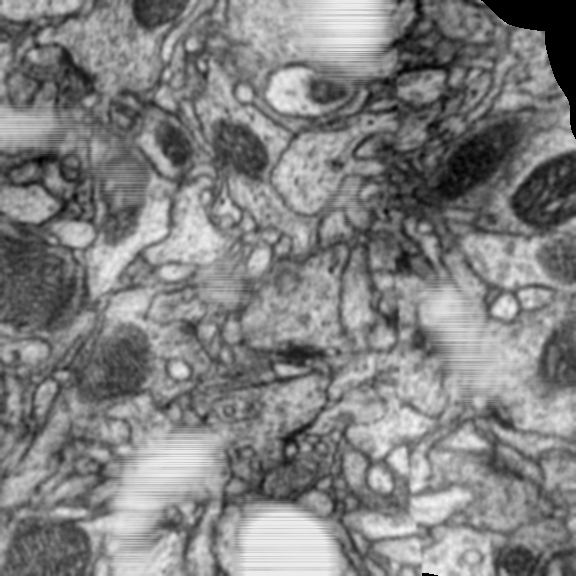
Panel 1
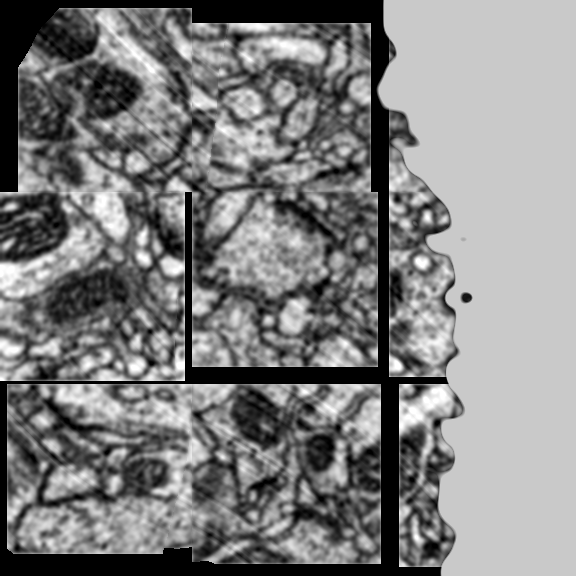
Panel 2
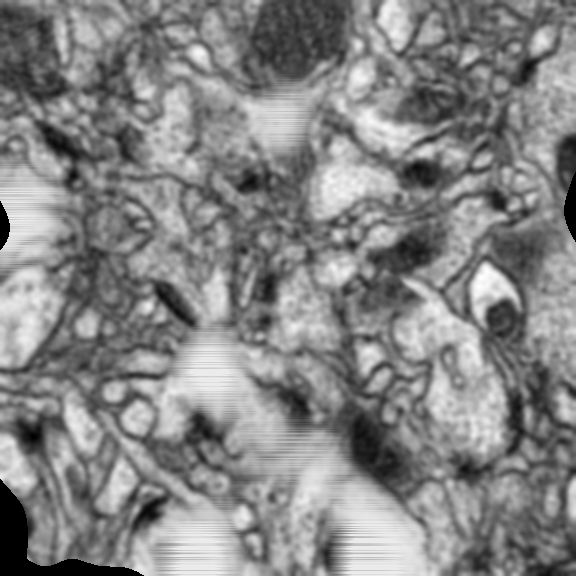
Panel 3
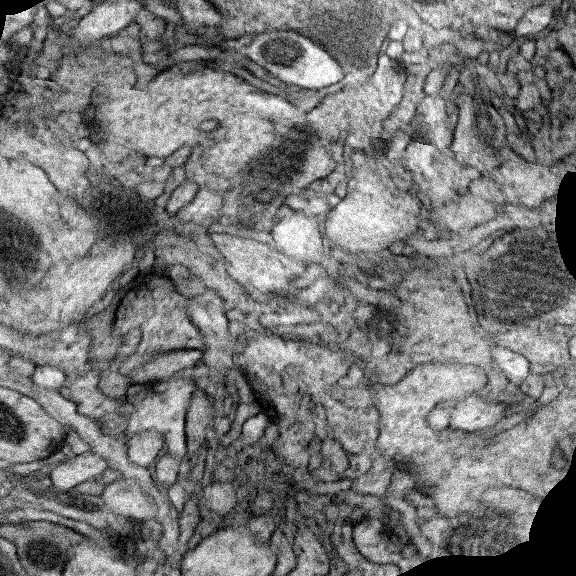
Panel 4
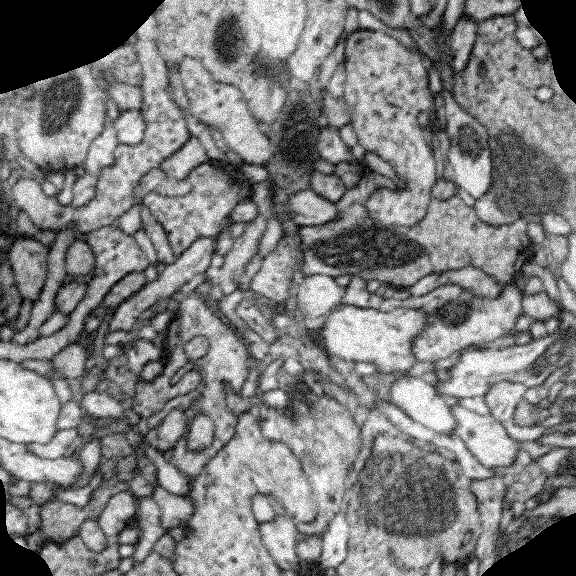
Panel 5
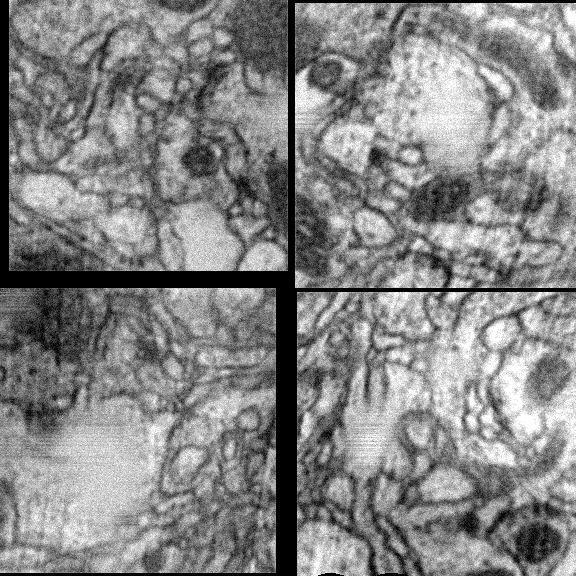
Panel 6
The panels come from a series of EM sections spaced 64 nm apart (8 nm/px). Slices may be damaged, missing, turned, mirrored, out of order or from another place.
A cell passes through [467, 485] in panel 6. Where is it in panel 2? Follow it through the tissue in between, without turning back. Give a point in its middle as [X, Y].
[259, 51]

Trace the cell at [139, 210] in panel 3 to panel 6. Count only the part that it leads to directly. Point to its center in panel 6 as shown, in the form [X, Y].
[206, 487]

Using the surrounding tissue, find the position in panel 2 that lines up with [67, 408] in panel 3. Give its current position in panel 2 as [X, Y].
[291, 41]

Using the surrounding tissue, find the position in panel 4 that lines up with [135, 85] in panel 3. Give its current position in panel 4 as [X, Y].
[466, 425]

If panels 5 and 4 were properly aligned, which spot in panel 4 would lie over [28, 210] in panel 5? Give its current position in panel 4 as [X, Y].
[79, 481]

